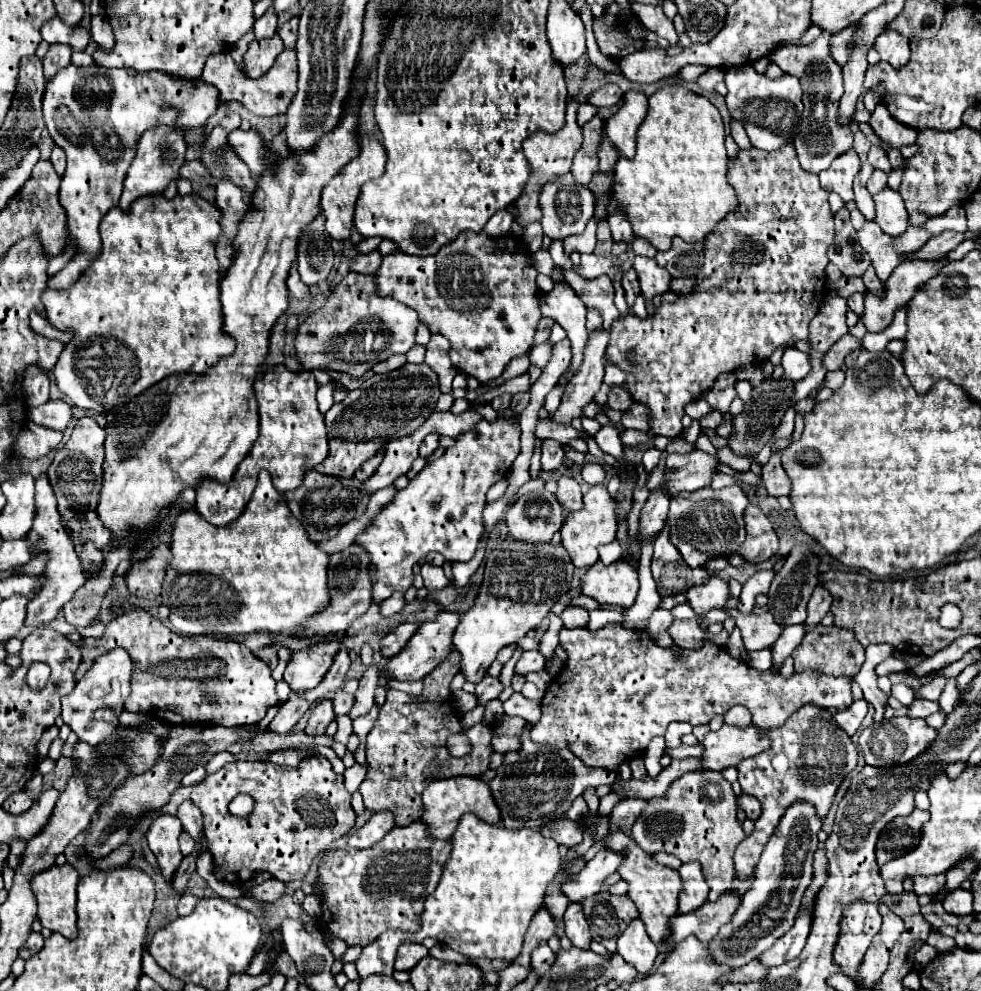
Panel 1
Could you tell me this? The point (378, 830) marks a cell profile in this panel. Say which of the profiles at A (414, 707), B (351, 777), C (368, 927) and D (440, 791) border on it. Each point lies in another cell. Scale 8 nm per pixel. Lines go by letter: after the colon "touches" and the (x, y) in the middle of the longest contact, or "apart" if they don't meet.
A: touches (389, 811)
B: apart
C: touches (370, 845)
D: apart

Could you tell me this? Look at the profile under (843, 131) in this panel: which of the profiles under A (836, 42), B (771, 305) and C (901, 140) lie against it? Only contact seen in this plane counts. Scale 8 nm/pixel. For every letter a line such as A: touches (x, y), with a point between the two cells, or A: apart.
A: touches (831, 54)
B: touches (800, 163)
C: apart

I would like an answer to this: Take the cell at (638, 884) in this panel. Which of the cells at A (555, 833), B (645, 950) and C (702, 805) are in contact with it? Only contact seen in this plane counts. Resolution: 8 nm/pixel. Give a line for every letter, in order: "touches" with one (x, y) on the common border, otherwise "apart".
A: touches (581, 825)
B: touches (646, 932)
C: touches (639, 846)

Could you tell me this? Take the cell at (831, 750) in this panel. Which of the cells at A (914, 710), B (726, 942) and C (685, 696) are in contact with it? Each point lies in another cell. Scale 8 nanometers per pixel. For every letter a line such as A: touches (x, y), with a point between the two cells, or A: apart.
A: apart
B: touches (805, 803)
C: touches (774, 727)

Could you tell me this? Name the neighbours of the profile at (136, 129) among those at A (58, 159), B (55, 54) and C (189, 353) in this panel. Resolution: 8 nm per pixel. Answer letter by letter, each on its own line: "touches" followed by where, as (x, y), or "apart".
A: touches (65, 157)
B: touches (58, 71)
C: touches (100, 247)

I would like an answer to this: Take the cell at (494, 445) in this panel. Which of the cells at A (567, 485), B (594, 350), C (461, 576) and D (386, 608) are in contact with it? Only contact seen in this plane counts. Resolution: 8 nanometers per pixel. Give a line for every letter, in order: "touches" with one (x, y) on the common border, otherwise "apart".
A: apart
B: apart
C: touches (474, 553)
D: touches (391, 595)

